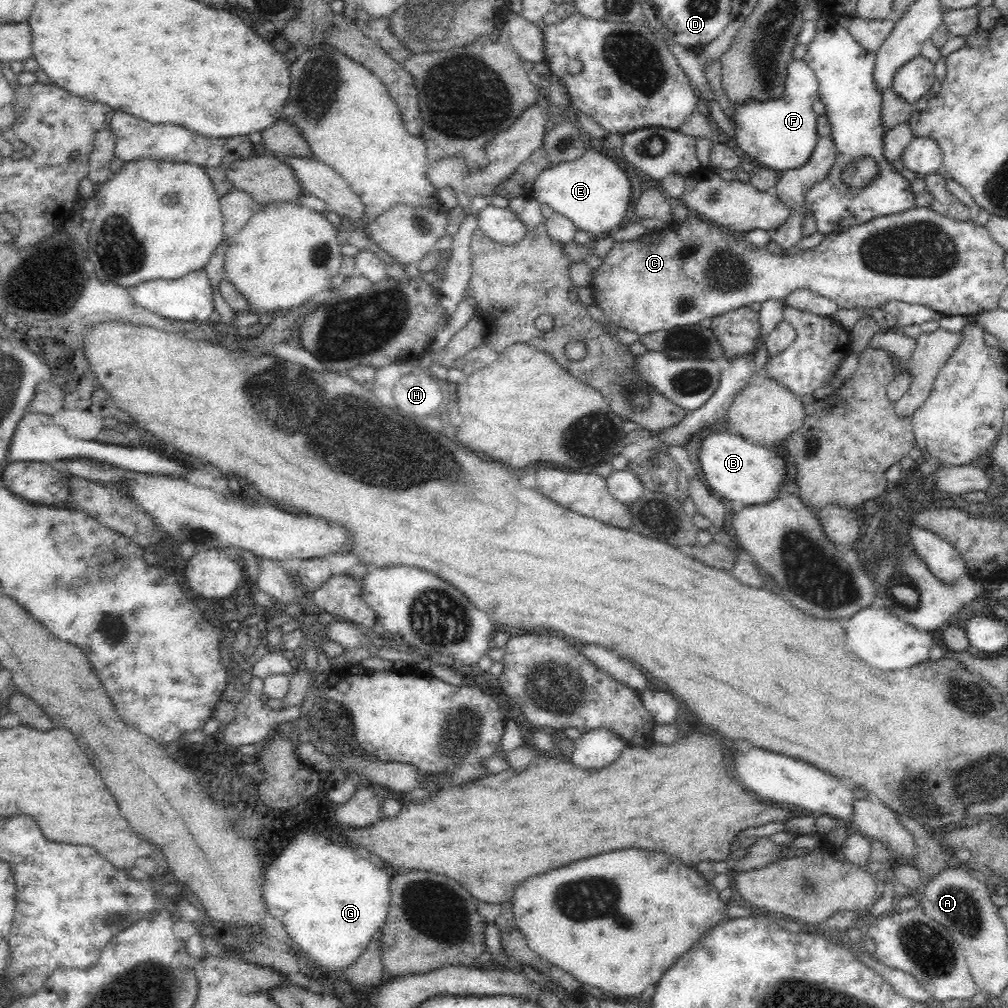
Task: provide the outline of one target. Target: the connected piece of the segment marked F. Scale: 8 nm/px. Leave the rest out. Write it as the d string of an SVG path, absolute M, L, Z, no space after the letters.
M803 59L793 60L787 67L784 94L780 98L763 102L750 98L734 104L732 115L728 116L734 129L732 140L756 166L781 171L802 166L810 158L819 139L817 115L812 109L812 103L818 99L818 87L819 82L806 62Z

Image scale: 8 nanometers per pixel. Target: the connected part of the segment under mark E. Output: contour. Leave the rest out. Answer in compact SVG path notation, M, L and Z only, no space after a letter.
M591 147L573 161L562 161L542 170L532 186L531 198L540 206L546 205L554 213L566 216L576 230L599 238L622 222L630 200L630 181L624 170L616 165L612 154Z

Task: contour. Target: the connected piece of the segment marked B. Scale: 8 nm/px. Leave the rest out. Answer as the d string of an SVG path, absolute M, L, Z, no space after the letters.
M733 430L714 432L703 438L696 457L707 486L718 498L727 498L736 506L772 500L772 496L776 496L776 488L782 486L786 476L784 460L776 449L757 446Z

